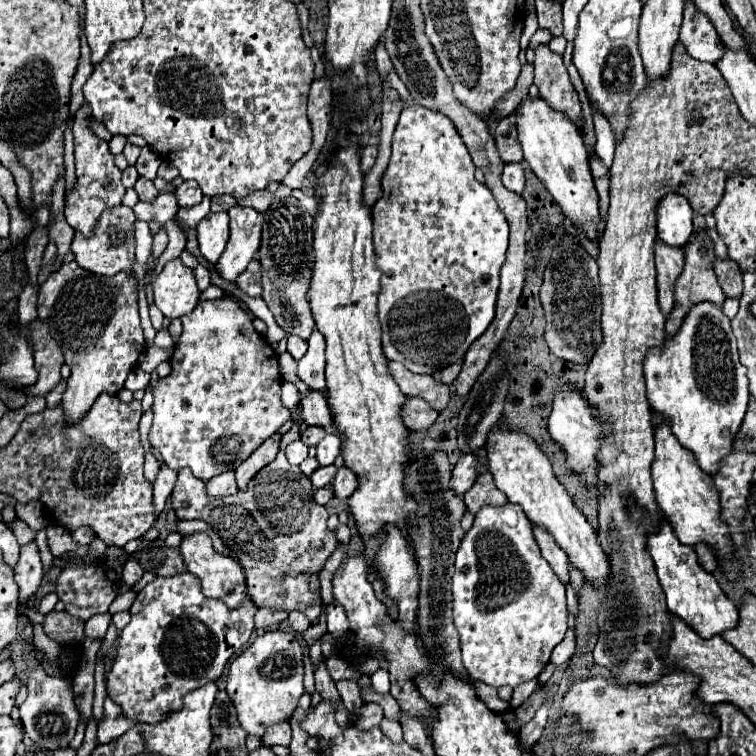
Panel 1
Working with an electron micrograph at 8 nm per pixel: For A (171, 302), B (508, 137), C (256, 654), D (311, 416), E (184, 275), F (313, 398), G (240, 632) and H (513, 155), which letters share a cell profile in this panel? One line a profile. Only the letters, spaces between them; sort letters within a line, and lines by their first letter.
A E
B H
C
D F
G

